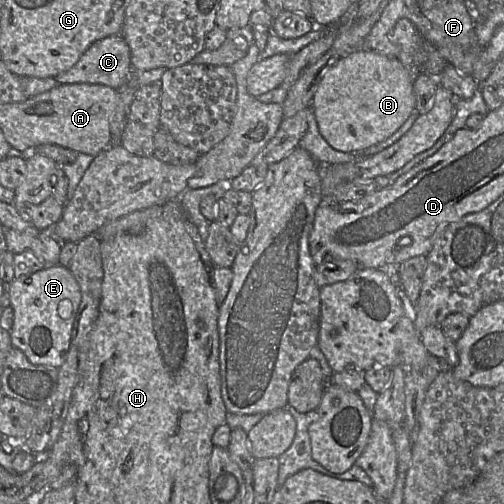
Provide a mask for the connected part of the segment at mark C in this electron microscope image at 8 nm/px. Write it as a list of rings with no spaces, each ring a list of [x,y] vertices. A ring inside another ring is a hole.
[[[117,34],[95,41],[72,68],[58,74],[55,79],[60,84],[102,84],[118,91],[125,86],[131,72],[131,51],[129,45],[122,34]]]

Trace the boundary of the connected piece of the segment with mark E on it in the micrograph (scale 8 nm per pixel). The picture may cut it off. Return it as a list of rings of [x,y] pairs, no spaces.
[[[45,266],[32,274],[14,278],[5,287],[13,308],[12,345],[34,365],[61,367],[71,344],[72,328],[81,302],[81,291],[67,266]]]

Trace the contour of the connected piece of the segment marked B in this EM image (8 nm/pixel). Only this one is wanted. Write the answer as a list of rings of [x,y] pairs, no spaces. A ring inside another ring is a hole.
[[[358,51],[340,58],[321,80],[311,108],[324,139],[336,150],[361,153],[394,134],[415,111],[414,74],[398,59],[373,51]]]

